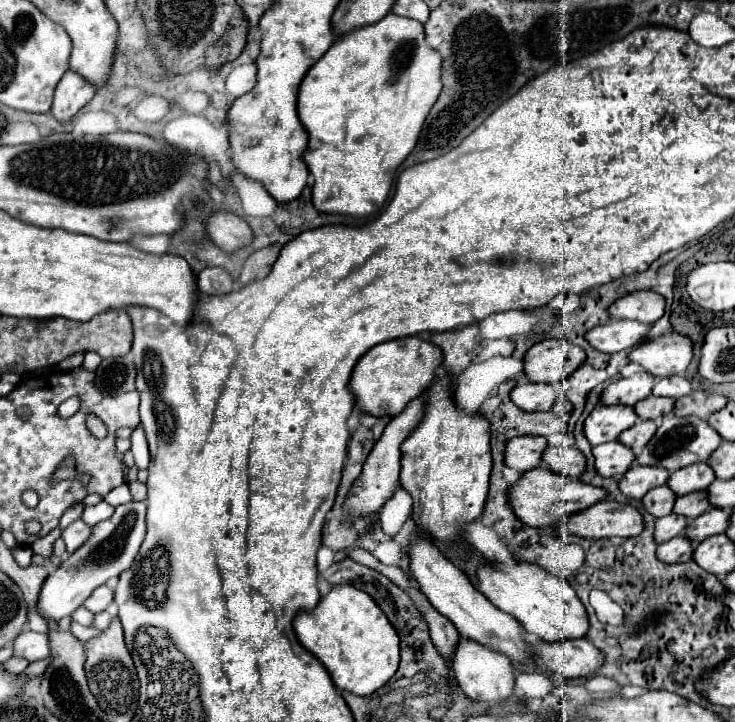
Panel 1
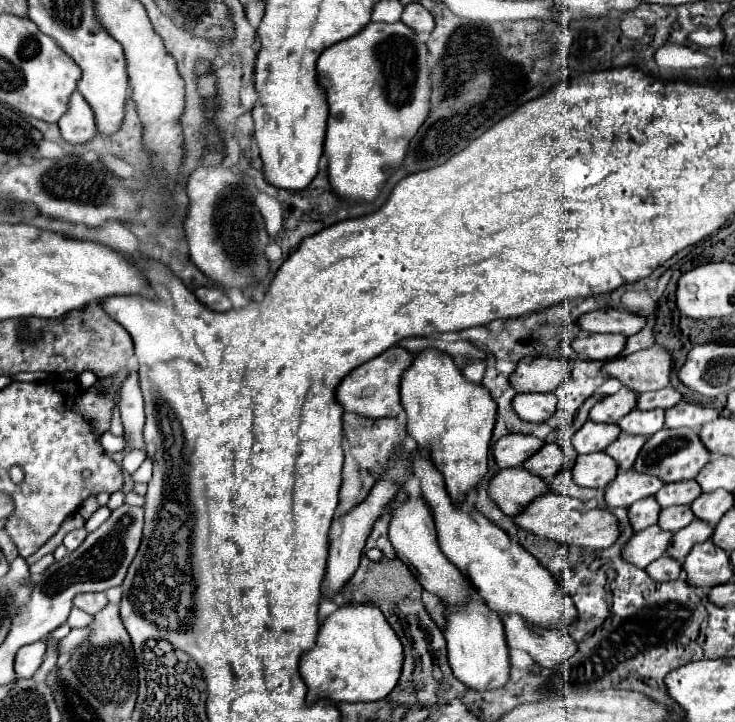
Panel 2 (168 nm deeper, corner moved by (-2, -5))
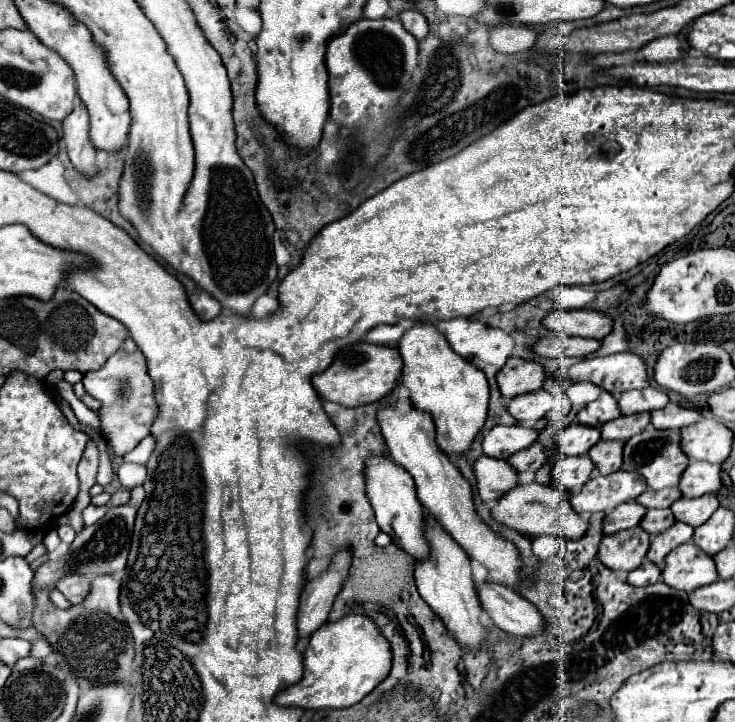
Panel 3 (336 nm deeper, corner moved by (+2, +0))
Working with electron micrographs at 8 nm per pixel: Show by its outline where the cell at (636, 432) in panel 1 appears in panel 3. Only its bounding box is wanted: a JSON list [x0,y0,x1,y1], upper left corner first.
[589,440,623,476]

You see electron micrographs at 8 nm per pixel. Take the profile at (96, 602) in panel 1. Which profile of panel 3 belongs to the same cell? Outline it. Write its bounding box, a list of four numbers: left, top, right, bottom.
[57,574,91,604]

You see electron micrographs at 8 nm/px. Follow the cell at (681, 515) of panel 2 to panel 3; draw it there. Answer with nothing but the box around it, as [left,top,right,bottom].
[641,508,675,538]

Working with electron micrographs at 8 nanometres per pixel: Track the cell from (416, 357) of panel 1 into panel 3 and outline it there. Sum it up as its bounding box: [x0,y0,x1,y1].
[313,342,403,408]

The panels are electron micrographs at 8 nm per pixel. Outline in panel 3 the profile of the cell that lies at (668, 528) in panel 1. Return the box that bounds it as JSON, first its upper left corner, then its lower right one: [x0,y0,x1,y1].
[599,528,651,572]

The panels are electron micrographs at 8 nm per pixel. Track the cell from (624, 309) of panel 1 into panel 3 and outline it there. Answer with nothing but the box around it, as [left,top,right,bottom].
[543,310,613,340]

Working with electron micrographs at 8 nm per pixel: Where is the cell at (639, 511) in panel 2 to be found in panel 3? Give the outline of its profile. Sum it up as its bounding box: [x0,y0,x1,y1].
[603,500,647,534]

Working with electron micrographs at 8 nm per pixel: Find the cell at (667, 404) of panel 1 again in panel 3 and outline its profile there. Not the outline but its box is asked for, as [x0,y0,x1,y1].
[601,412,651,440]

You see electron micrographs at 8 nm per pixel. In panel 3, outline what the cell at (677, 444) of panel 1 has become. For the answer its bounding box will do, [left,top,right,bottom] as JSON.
[623,426,689,490]

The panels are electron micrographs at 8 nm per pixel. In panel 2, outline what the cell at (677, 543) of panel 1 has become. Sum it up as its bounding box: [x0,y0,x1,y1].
[647,555,681,581]

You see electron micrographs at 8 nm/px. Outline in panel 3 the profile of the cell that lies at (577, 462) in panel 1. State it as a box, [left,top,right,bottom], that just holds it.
[509,442,547,474]

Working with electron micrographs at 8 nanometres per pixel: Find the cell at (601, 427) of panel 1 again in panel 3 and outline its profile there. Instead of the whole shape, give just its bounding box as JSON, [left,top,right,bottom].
[557,422,599,456]

